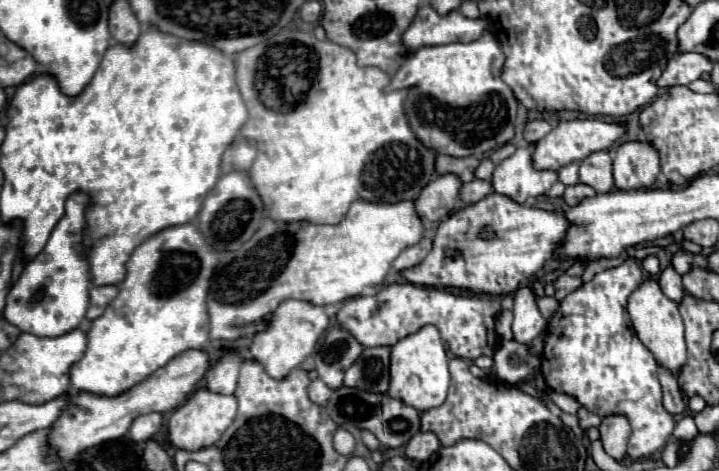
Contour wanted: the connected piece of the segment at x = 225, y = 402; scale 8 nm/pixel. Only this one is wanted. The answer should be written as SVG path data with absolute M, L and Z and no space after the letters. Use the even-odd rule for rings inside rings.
M201 387L181 407L177 407L173 411L169 439L179 449L203 449L203 447L209 447L233 423L235 413L237 413L235 395L221 395L221 393L213 393L213 391L205 389L205 387Z

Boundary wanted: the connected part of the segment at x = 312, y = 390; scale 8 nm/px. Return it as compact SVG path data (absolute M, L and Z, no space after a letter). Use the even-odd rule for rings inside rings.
M321 379L311 381L311 385L309 385L307 391L309 391L309 399L313 403L317 403L317 405L325 405L325 401L329 399L329 393L331 393L331 389Z

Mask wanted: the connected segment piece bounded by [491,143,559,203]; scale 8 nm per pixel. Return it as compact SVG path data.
M527 143L523 147L517 147L517 151L507 157L505 161L501 161L493 173L493 191L497 193L505 193L507 197L513 197L513 201L521 201L525 203L529 197L539 197L539 195L545 195L555 183L557 183L557 171L551 171L551 169L535 169L533 167L533 151L535 151L535 143Z

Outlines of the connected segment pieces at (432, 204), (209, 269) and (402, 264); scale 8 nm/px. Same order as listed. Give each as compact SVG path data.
M437 175L415 199L417 213L425 217L425 221L439 221L453 211L453 207L459 201L459 191L461 191L463 181L457 175Z
M195 223L175 225L155 233L143 241L129 259L129 273L119 285L119 295L107 305L105 313L91 323L87 331L85 355L71 365L71 387L77 391L97 393L115 397L125 389L147 379L159 367L165 367L175 355L187 349L201 349L209 339L209 313L207 313L207 293L213 271L219 263L217 251L205 241L205 235Z
M423 237L417 245L409 247L409 251L403 251L403 253L393 261L393 267L395 267L397 271L405 271L405 269L411 269L411 267L419 265L419 263L427 257L427 253L429 253L431 247L433 247L431 237Z

